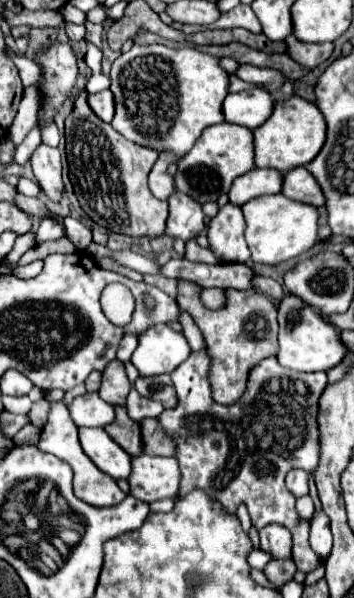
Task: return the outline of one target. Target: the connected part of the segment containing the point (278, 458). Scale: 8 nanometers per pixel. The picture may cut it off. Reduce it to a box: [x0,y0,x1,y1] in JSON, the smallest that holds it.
[159,350,327,574]

